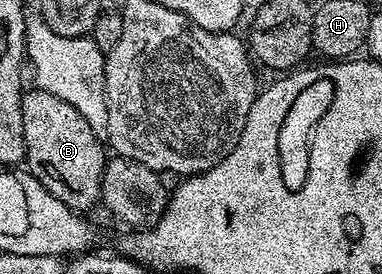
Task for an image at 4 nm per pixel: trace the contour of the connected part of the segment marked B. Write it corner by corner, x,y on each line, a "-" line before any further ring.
36,87
30,88
21,98
21,110
23,111
23,139
25,140
25,160
24,164
29,165
28,172
48,193
55,195
67,207
75,211
89,211
94,204
98,204
101,196
101,175
105,169
107,153
101,150
102,138
75,111
71,103
51,95
47,91

